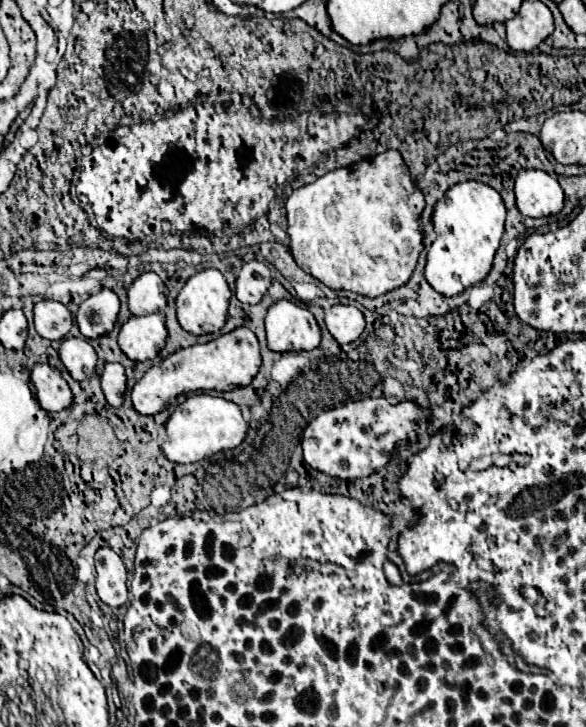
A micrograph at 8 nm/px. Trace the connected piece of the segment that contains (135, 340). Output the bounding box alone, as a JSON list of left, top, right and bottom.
[119,314,167,362]

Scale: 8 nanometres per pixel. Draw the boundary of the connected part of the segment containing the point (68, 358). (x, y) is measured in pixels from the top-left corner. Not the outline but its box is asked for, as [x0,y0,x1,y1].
[59,338,97,380]

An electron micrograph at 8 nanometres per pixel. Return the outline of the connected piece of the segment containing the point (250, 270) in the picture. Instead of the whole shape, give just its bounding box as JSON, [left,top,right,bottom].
[235,260,273,304]

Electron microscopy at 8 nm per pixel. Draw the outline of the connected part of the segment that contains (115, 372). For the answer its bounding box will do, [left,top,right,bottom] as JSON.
[101,362,127,408]

